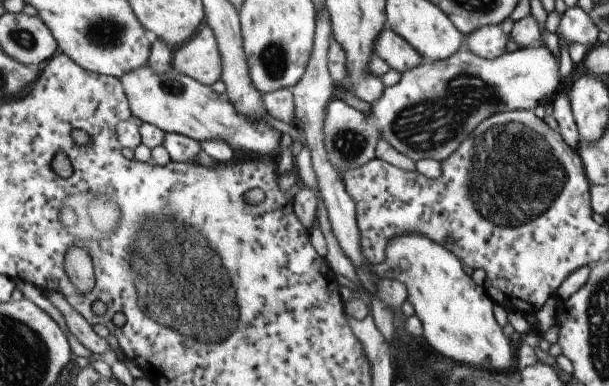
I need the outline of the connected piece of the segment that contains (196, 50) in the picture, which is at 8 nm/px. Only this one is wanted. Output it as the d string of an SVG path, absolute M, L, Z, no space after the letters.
M203 23L185 43L173 48L171 69L211 86L222 75L222 58L211 29Z

